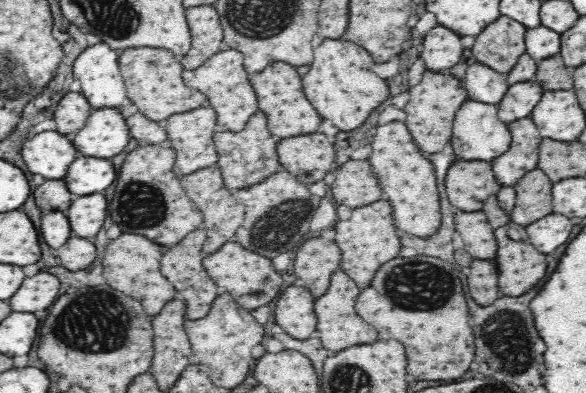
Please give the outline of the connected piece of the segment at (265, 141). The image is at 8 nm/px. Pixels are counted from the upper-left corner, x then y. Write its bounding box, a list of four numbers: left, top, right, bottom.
[214,111,282,190]

